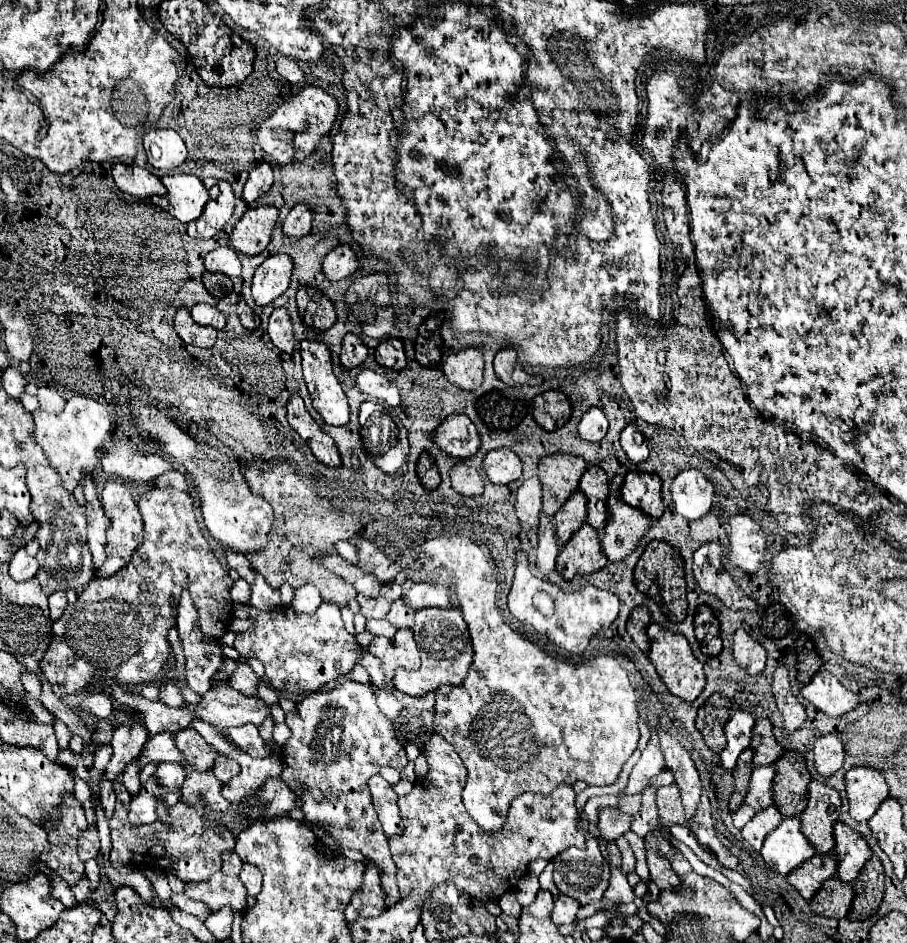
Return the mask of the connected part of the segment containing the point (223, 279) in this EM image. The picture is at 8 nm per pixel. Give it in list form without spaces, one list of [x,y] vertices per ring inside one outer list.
[[[205,272],[203,283],[209,291],[217,291],[217,293],[211,293],[211,295],[219,299],[226,297],[233,291],[233,282],[227,275],[221,275],[221,273]]]

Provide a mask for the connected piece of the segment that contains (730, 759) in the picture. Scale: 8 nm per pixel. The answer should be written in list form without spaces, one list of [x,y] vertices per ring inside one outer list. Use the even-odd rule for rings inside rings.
[[[735,711],[733,717],[725,725],[725,739],[727,745],[721,751],[721,765],[731,771],[735,767],[737,757],[749,747],[751,743],[751,729],[755,725],[755,717],[749,711]]]

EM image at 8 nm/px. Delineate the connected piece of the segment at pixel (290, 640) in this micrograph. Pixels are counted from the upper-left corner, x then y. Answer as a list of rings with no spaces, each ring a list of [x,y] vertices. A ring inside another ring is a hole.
[[[323,603],[313,615],[293,613],[291,607],[261,611],[245,605],[245,609],[255,625],[235,637],[235,649],[241,661],[259,659],[265,665],[265,677],[277,693],[309,695],[319,691],[327,681],[349,673],[361,659],[363,647],[359,647],[355,637],[345,629],[335,603]]]

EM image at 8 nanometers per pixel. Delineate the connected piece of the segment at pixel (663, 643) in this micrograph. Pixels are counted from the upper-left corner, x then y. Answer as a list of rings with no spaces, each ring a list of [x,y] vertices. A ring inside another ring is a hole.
[[[657,623],[649,625],[647,635],[649,635],[649,641],[651,641],[649,661],[655,665],[659,677],[663,679],[665,687],[669,689],[669,693],[675,695],[675,697],[679,697],[679,699],[683,699],[683,701],[687,701],[687,703],[695,701],[701,695],[701,691],[703,691],[705,673],[703,673],[703,665],[693,657],[687,639],[681,637],[679,633],[671,633],[671,631],[663,629]]]

